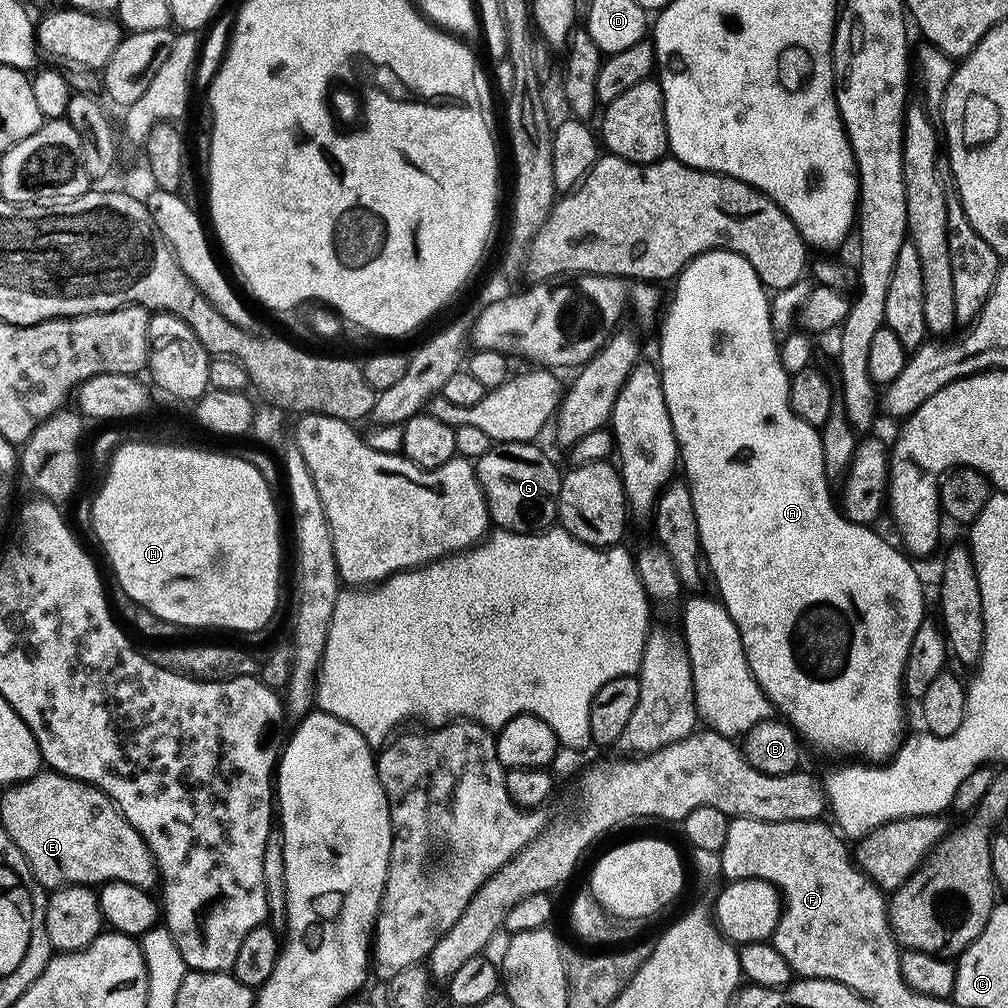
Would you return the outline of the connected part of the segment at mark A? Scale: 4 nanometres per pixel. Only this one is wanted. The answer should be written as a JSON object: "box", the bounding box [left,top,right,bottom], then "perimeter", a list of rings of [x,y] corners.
{"box":[658,252,926,762],"perimeter":[[[707,252],[706,255],[697,258],[694,263],[689,264],[688,267],[680,273],[678,279],[675,281],[674,287],[676,287],[676,293],[672,296],[672,305],[670,305],[670,303],[667,305],[666,311],[662,316],[664,325],[660,328],[660,360],[658,359],[658,367],[660,377],[662,378],[664,393],[666,394],[666,406],[670,410],[670,418],[674,422],[674,430],[676,431],[676,437],[680,443],[682,472],[685,472],[686,475],[684,476],[686,477],[689,490],[692,491],[694,512],[697,514],[702,556],[706,561],[707,567],[709,564],[709,566],[712,567],[713,574],[716,575],[716,588],[720,591],[718,596],[723,603],[724,609],[730,614],[730,618],[734,618],[734,622],[742,634],[742,642],[744,643],[744,649],[748,655],[750,670],[754,674],[756,681],[762,686],[762,690],[768,695],[769,700],[771,700],[773,709],[775,709],[787,723],[791,724],[807,743],[809,740],[818,751],[841,752],[844,756],[852,756],[848,758],[859,758],[864,762],[891,761],[906,743],[906,735],[904,736],[904,700],[906,701],[904,671],[906,670],[906,662],[910,658],[910,646],[914,642],[914,634],[918,634],[918,630],[922,627],[926,619],[926,613],[924,613],[924,584],[920,581],[920,576],[916,573],[915,566],[911,564],[913,561],[909,559],[899,547],[896,549],[894,545],[887,544],[878,533],[872,532],[876,530],[873,530],[871,527],[863,524],[855,524],[847,520],[844,517],[843,511],[838,507],[837,501],[836,504],[832,501],[832,492],[830,490],[832,488],[830,487],[826,474],[826,462],[824,461],[821,433],[817,431],[817,429],[811,428],[806,422],[802,422],[794,414],[792,403],[790,402],[790,386],[792,382],[790,375],[783,366],[781,360],[781,345],[778,343],[775,327],[772,324],[772,300],[764,285],[761,284],[758,274],[754,270],[754,266],[750,266],[750,262],[746,262],[746,258],[742,258],[733,252]]]}

